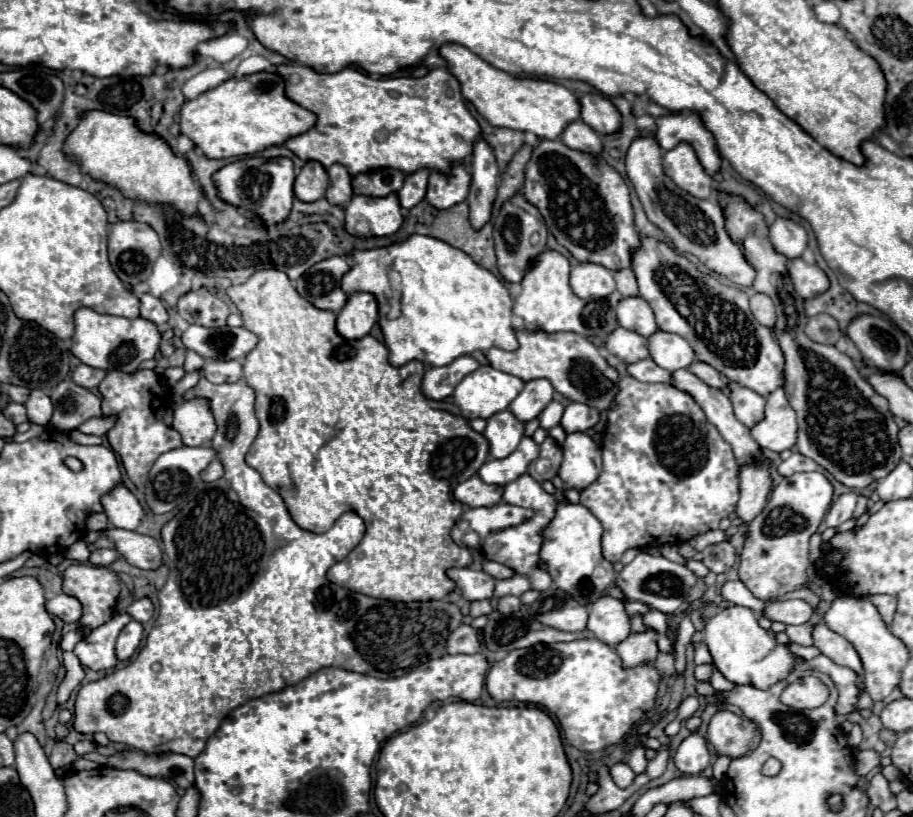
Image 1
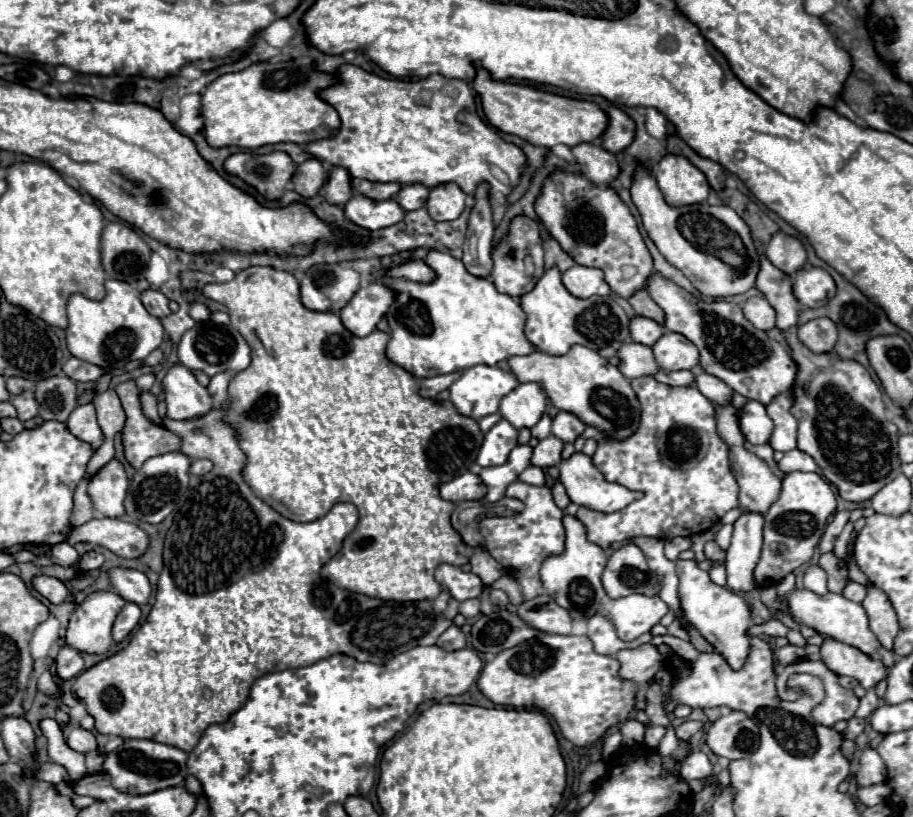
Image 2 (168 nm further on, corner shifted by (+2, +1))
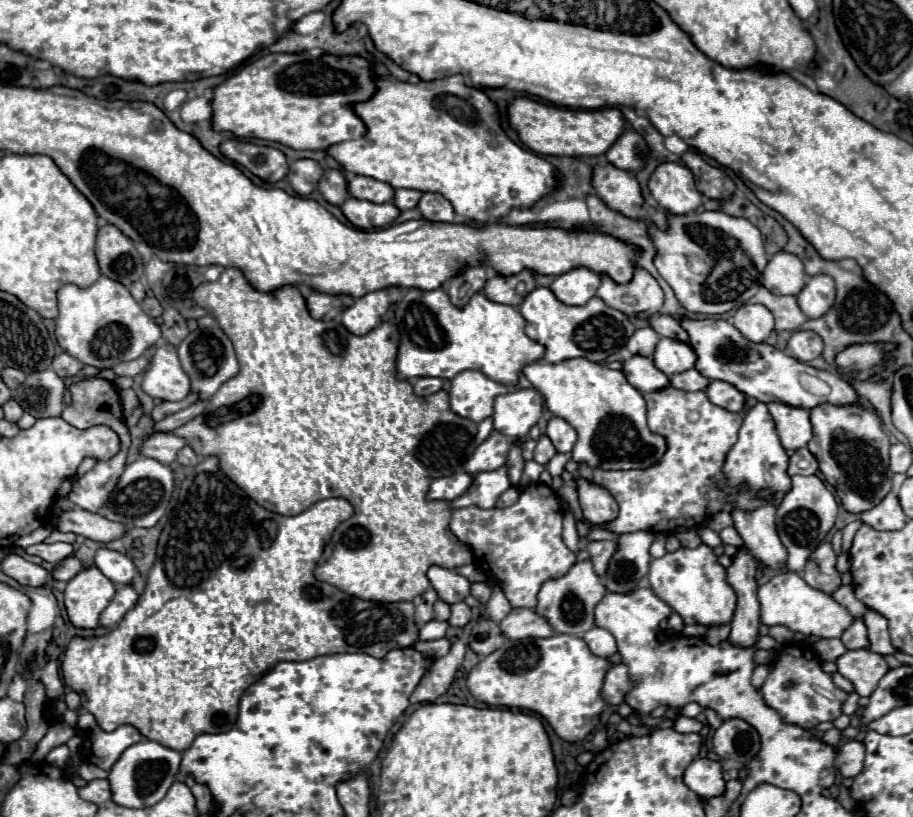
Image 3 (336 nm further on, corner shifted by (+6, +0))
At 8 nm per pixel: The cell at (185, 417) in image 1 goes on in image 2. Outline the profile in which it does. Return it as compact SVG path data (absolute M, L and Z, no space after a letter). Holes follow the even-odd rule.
M181 362L167 370L163 378L163 392L167 402L167 418L187 420L193 416L203 416L211 410L211 394Z

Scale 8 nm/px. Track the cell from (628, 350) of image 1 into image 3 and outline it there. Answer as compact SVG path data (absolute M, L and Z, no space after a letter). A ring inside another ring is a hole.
M633 355L631 359L623 361L623 373L627 381L641 393L669 387L669 377L655 367L651 357Z

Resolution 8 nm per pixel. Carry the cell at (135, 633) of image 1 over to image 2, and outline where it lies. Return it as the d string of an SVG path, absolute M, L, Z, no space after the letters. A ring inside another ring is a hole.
M127 602L121 612L117 614L117 620L113 624L113 640L115 642L121 642L139 622L139 616L141 616L141 610L137 604L133 602Z

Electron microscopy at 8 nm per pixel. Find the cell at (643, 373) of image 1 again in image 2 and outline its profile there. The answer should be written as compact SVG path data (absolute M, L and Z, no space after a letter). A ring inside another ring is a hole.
M659 370L655 380L669 386L691 386L695 382L695 376L691 370L679 370L679 372L669 372L669 374L665 370Z

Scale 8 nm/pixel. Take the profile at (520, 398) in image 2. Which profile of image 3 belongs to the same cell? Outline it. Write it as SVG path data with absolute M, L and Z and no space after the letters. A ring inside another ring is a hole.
M517 389L495 399L493 427L507 437L523 437L539 421L543 397L537 389Z

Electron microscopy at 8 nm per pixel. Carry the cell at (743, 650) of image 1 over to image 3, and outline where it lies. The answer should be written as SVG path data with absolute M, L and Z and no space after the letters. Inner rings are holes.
M701 545L697 549L681 547L675 553L665 553L661 559L651 561L649 569L651 589L661 597L673 611L677 611L687 625L729 625L737 609L737 595L725 577L725 567L717 563L713 549Z

